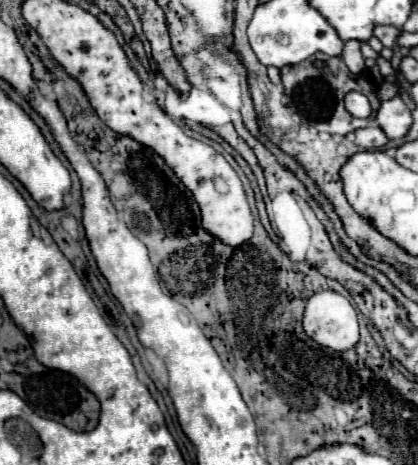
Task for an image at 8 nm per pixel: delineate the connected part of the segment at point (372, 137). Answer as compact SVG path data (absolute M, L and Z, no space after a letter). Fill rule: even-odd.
M372 125L372 127L354 131L354 143L362 149L380 149L388 143L388 139L386 139L386 135L382 135L382 131L378 131L376 125Z

